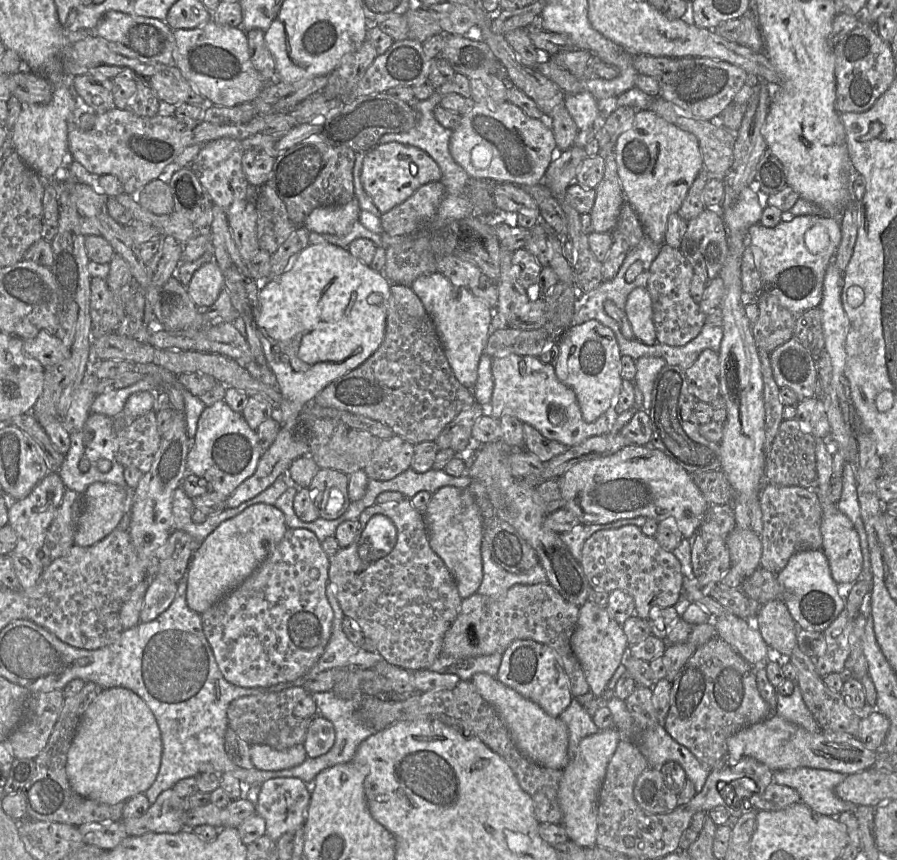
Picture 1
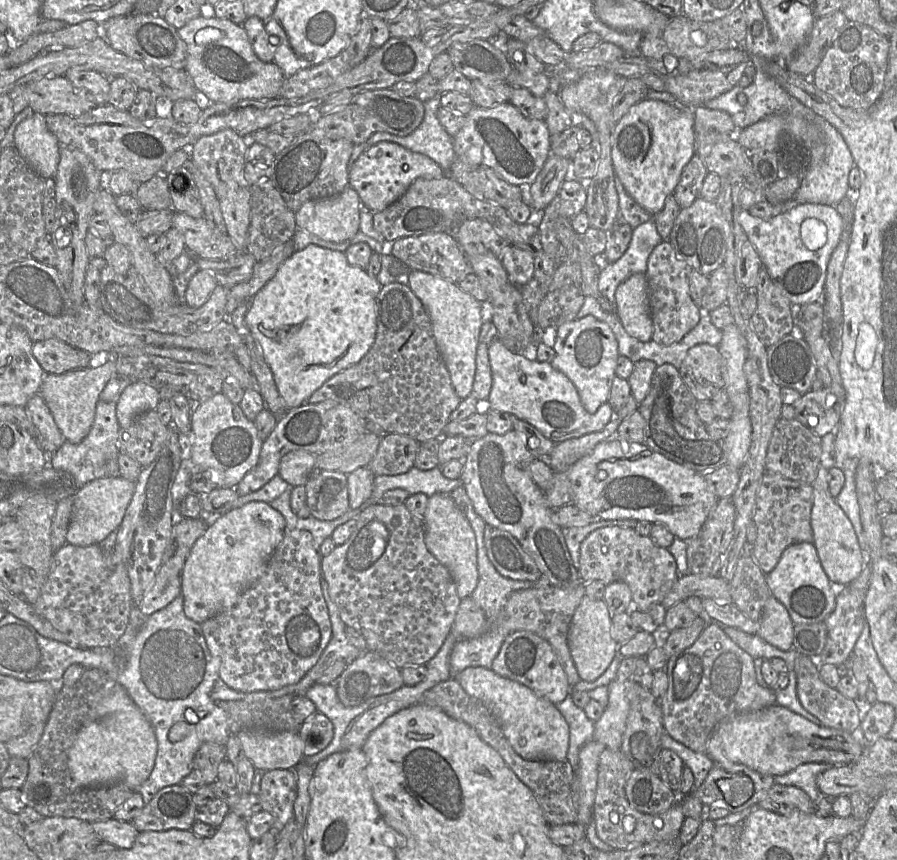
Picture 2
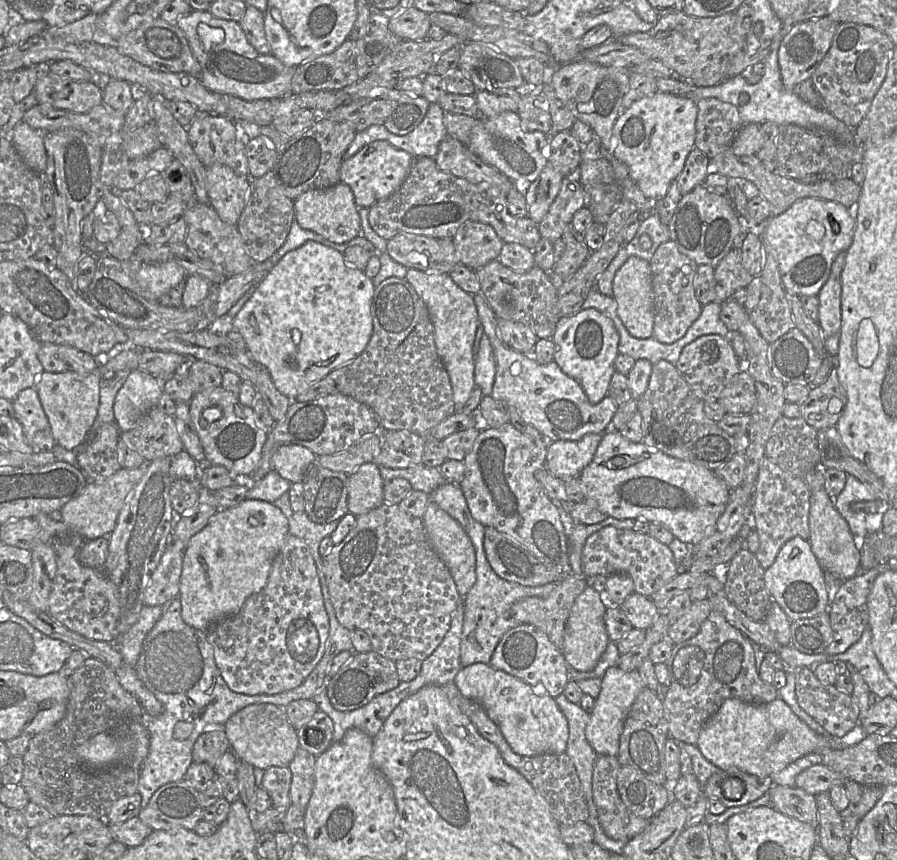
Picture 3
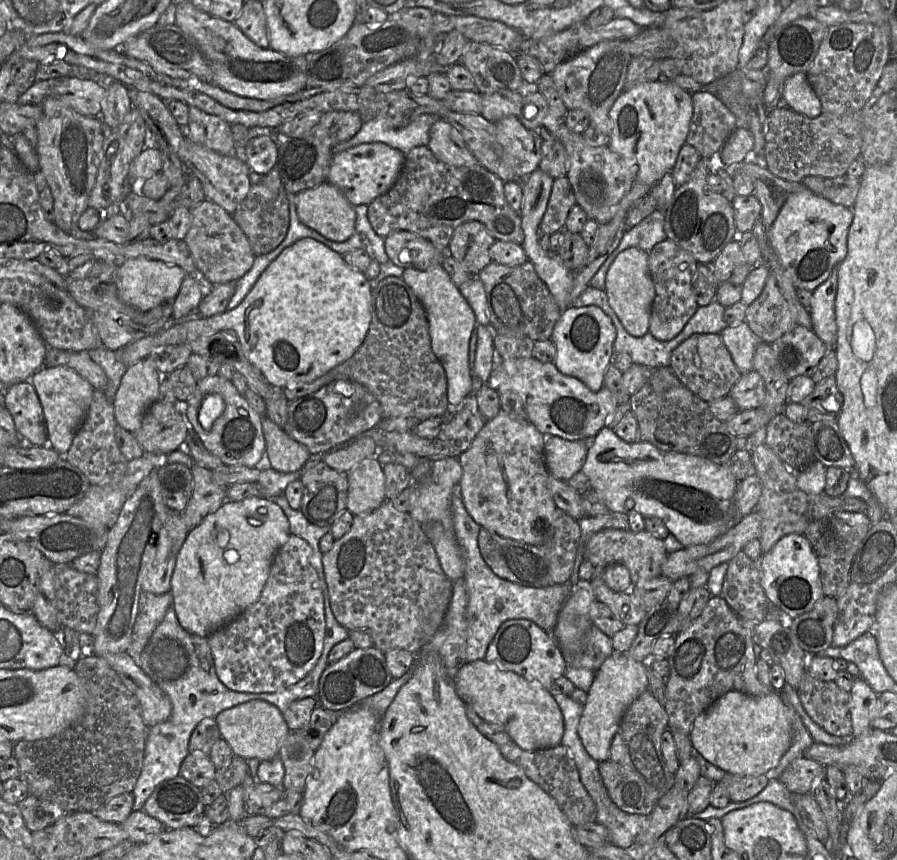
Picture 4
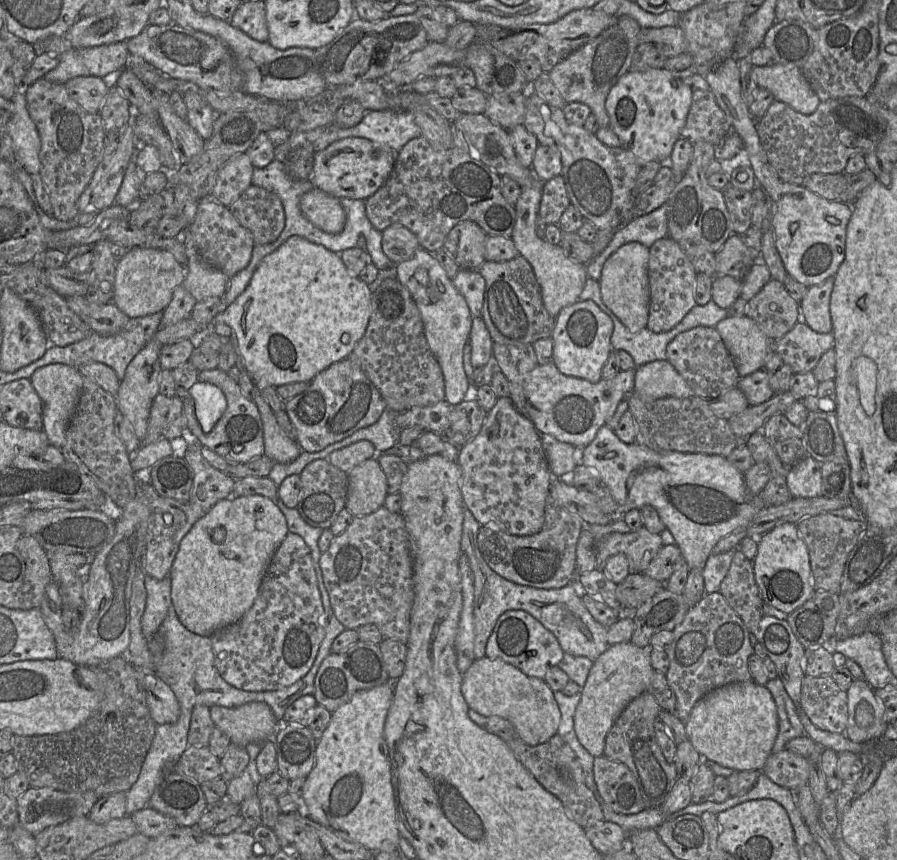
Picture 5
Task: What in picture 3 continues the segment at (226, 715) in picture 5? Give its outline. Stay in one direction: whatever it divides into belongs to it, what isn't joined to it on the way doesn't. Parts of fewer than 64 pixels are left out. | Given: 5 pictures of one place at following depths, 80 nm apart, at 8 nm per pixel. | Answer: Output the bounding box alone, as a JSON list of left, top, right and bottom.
[224,703,300,768]

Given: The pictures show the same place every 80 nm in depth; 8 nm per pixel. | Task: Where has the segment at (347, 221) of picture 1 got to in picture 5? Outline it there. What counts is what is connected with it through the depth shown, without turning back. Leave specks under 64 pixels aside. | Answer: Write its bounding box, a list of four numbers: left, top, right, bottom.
[300,188,346,234]

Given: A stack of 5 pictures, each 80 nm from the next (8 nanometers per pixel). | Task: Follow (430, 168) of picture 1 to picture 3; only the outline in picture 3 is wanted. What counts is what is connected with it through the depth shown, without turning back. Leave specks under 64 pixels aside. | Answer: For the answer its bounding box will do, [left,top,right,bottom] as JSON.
[340,140,414,208]

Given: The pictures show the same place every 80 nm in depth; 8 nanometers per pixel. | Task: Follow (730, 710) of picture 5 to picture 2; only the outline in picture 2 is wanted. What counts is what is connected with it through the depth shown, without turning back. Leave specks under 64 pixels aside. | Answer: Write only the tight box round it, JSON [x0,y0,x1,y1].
[706,704,863,776]

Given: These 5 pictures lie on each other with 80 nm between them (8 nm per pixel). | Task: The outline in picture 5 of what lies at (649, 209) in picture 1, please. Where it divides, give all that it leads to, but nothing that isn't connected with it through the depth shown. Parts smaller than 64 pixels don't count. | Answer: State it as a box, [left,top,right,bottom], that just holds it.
[606,69,693,165]

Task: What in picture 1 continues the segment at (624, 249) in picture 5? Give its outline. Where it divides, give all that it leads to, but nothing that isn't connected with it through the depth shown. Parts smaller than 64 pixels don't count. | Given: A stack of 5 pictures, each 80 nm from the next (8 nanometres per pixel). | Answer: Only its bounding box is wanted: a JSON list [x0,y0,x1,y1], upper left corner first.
[624,287,657,345]

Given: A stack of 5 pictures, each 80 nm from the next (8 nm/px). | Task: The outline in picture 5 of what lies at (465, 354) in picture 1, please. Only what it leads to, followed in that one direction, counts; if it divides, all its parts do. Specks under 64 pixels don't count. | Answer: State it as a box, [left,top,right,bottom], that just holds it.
[395,247,473,405]

